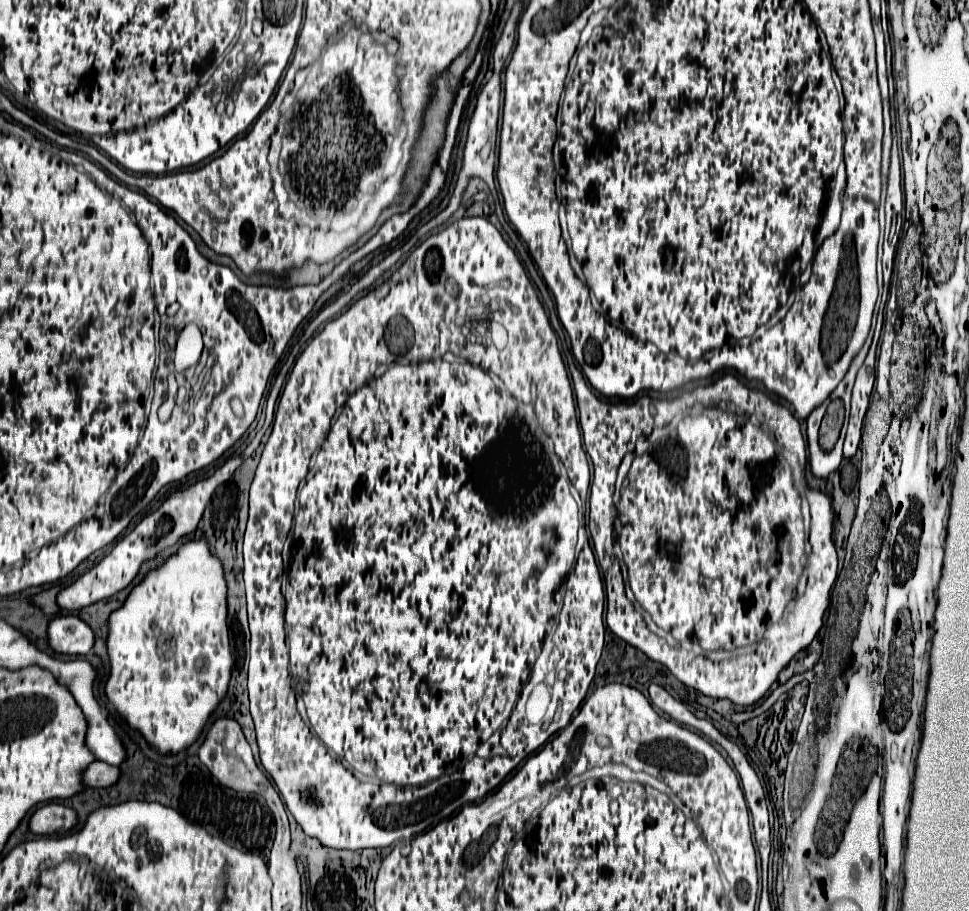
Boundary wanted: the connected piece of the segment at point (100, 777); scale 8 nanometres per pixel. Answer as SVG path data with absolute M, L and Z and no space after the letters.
M94 762L84 772L84 782L92 788L108 788L108 786L116 784L118 778L120 778L120 768L104 764L104 762Z

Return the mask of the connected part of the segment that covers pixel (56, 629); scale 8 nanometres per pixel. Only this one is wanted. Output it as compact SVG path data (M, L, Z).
M58 616L48 626L50 646L58 654L86 656L94 646L92 628L78 616Z

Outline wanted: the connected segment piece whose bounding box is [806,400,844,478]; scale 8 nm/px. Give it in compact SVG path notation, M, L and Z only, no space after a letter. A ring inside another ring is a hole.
M828 400L824 402L824 404L820 404L818 408L814 408L812 410L812 414L806 418L806 424L808 424L808 450L810 450L810 468L812 468L812 472L814 472L814 476L820 476L820 478L826 478L830 472L834 472L834 470L838 470L838 466L840 466L840 460L842 460L842 444L844 444L844 432L842 432L842 436L840 436L840 440L836 442L836 446L832 448L832 450L822 450L820 448L820 444L818 444L818 428L820 428L820 420L822 420L822 416L824 416L824 410L826 410L826 404L828 404Z

